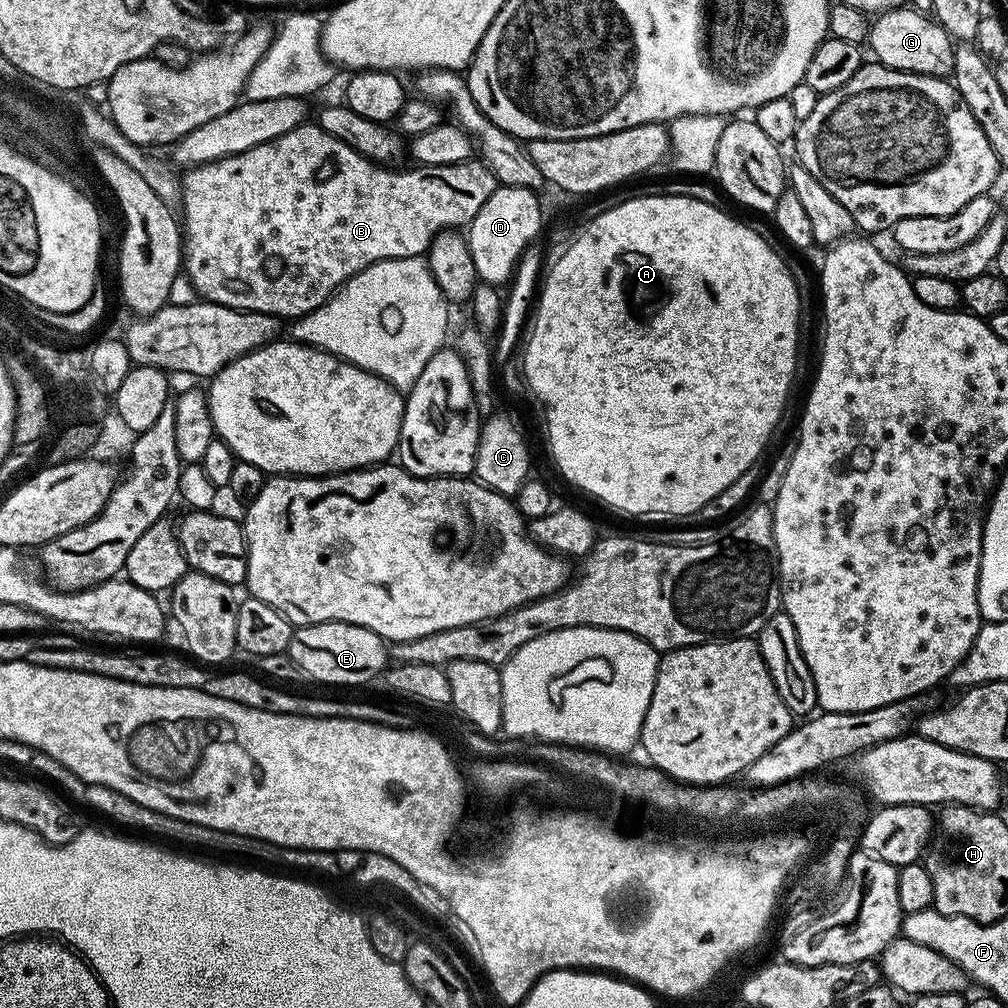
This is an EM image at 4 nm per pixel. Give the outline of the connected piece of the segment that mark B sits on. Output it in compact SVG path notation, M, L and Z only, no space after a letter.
M305 122L299 124L290 134L282 134L282 138L274 138L270 142L262 142L262 146L254 146L242 154L227 156L209 164L199 164L197 168L189 168L183 173L182 183L178 188L178 200L184 203L182 212L182 243L184 246L183 271L196 290L197 297L209 304L221 304L238 308L241 312L261 312L281 318L299 318L318 306L327 304L329 298L338 288L352 276L357 276L371 264L383 260L401 260L402 258L423 257L432 245L432 239L445 230L460 230L472 223L472 219L482 210L486 198L497 188L495 175L483 159L473 158L466 162L458 162L450 166L411 166L405 172L396 172L395 167L376 164L358 154L346 142L338 137L326 134L319 123Z

